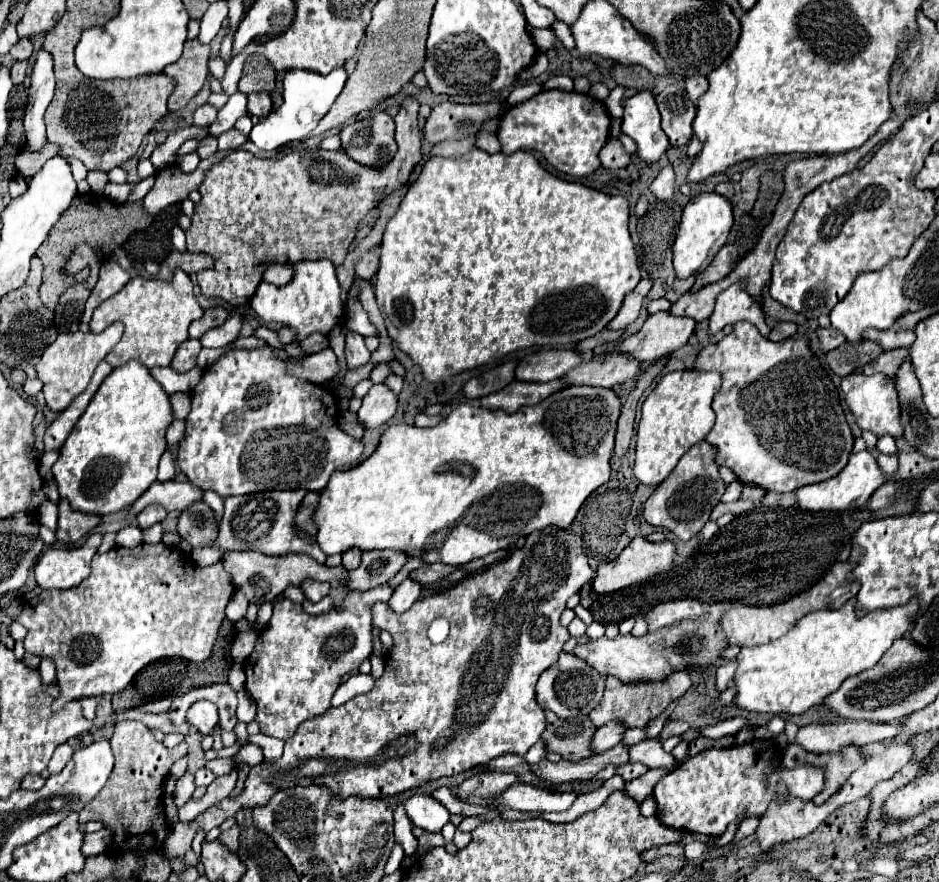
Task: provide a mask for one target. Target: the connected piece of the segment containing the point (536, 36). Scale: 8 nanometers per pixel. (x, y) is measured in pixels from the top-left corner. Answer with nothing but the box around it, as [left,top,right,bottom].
[526,24,556,52]

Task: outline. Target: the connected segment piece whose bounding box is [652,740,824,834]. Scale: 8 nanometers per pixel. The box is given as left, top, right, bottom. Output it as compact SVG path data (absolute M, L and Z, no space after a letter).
M752 740L744 746L730 746L730 748L710 748L694 758L686 760L676 770L668 772L662 780L654 786L654 798L658 804L656 816L666 826L686 830L686 832L700 832L700 834L724 834L728 824L748 818L748 816L762 816L768 802L774 798L774 788L778 780L784 780L790 788L792 796L802 800L812 800L824 782L824 772L818 766L800 764L794 770L776 768L770 772L770 782L766 786L766 774L770 770L772 760L778 756L778 748L772 740Z

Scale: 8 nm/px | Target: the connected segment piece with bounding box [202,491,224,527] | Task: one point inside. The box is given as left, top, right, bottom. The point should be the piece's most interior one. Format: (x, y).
(216, 503)

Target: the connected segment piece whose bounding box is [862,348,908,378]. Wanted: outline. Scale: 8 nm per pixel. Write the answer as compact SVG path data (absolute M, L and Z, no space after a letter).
M894 348L888 352L882 352L878 358L874 358L870 364L863 368L863 374L872 375L882 372L886 376L896 376L896 370L900 366L900 360L908 360L908 350L906 348Z

